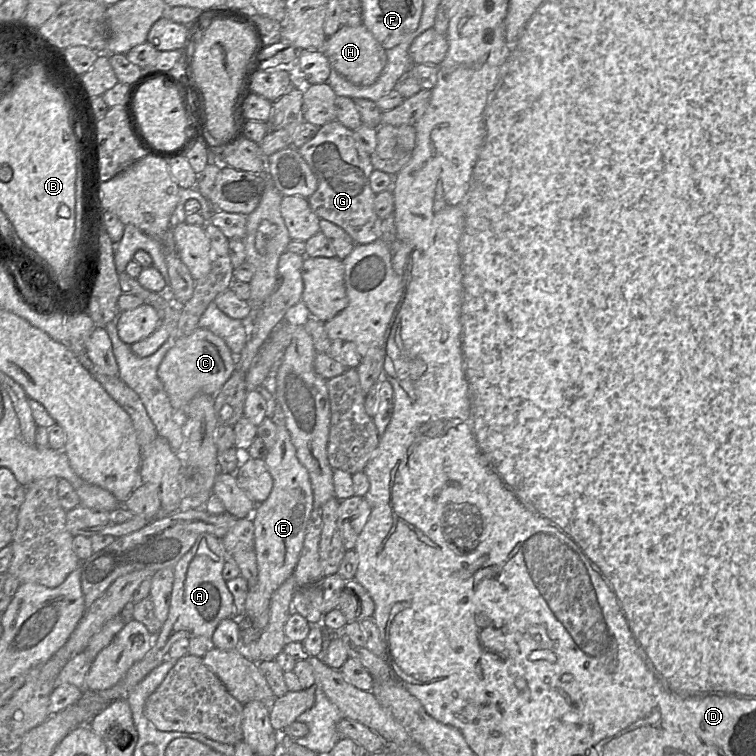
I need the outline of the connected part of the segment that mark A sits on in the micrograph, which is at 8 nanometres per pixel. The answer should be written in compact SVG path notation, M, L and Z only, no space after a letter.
M208 533L201 534L191 549L174 566L174 582L170 596L168 617L158 636L154 637L151 649L140 661L132 665L125 676L113 687L94 691L100 701L114 701L126 699L130 692L154 668L166 658L173 643L181 638L204 636L208 639L226 618L235 615L234 598L227 588L226 580L222 576L223 567L228 560L222 539Z

